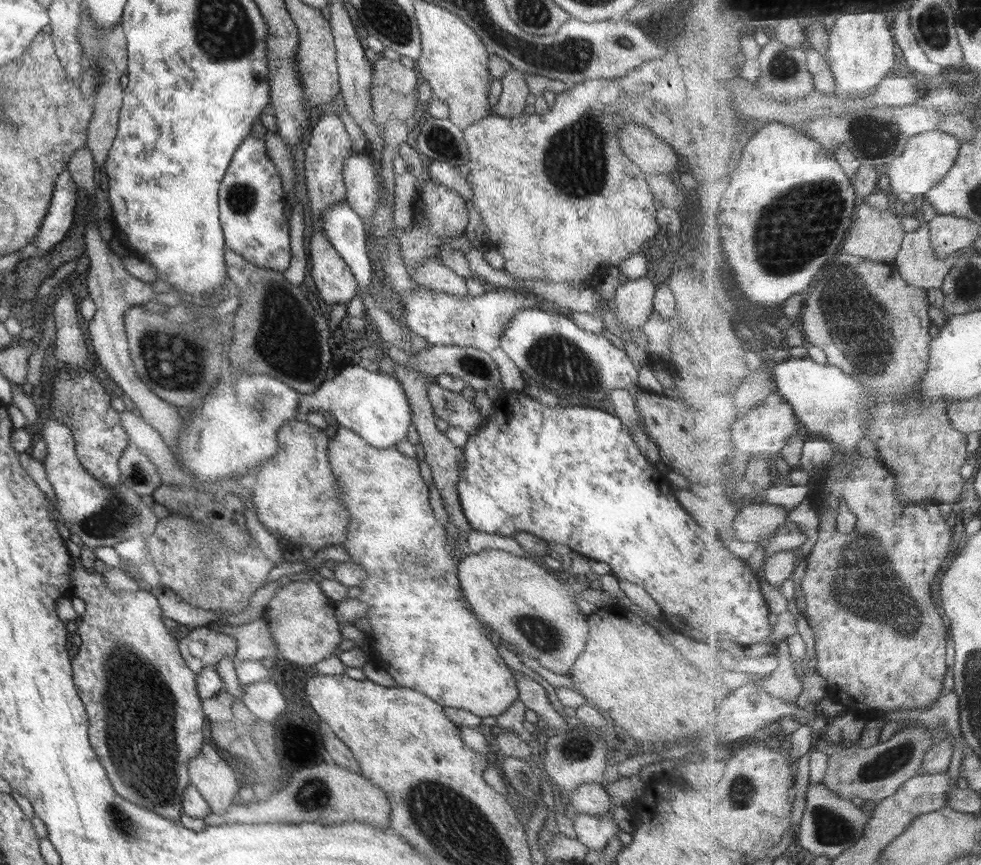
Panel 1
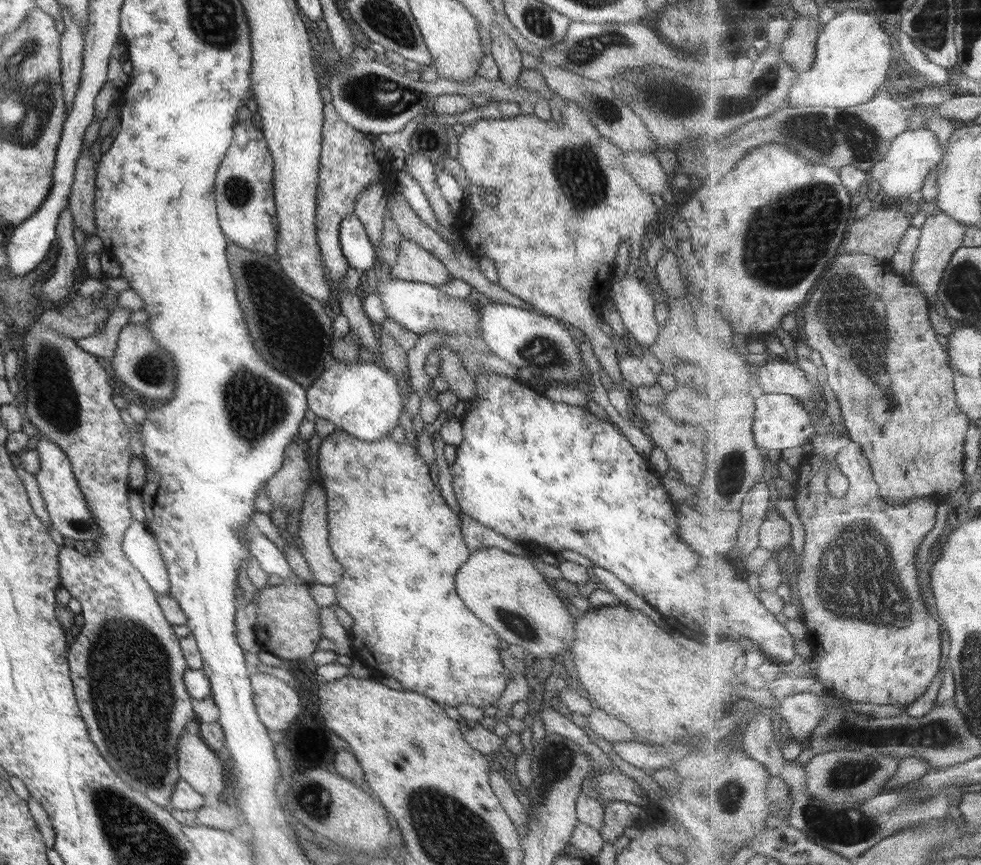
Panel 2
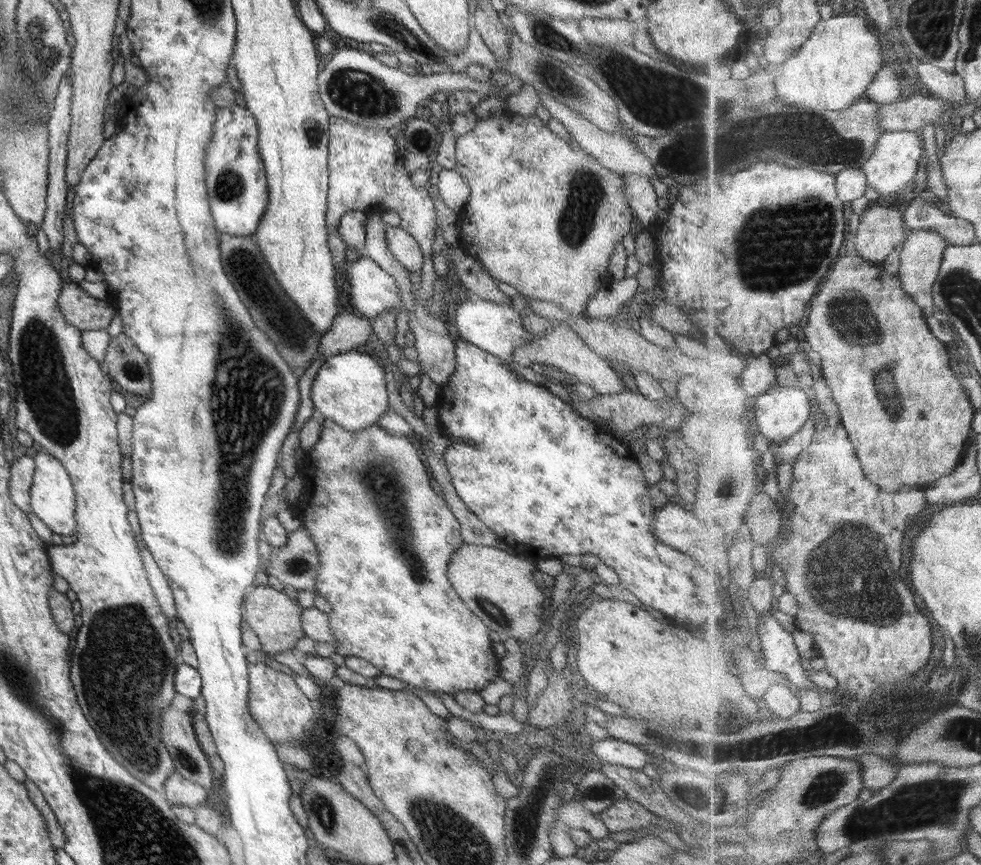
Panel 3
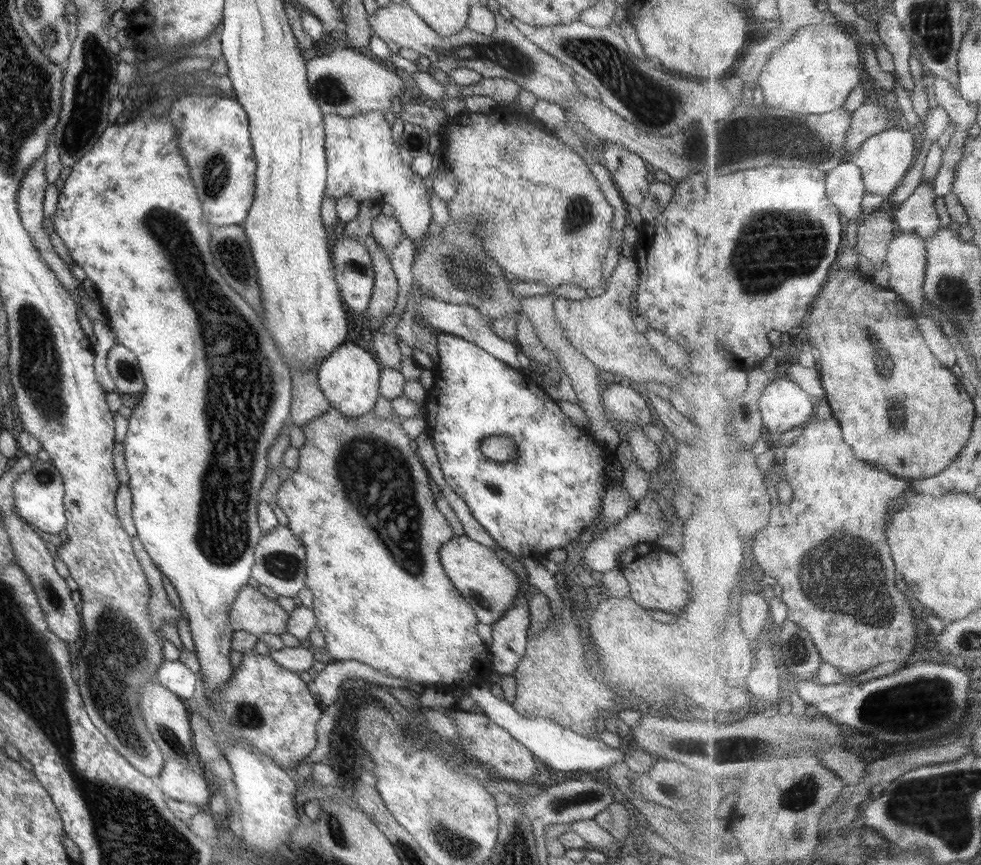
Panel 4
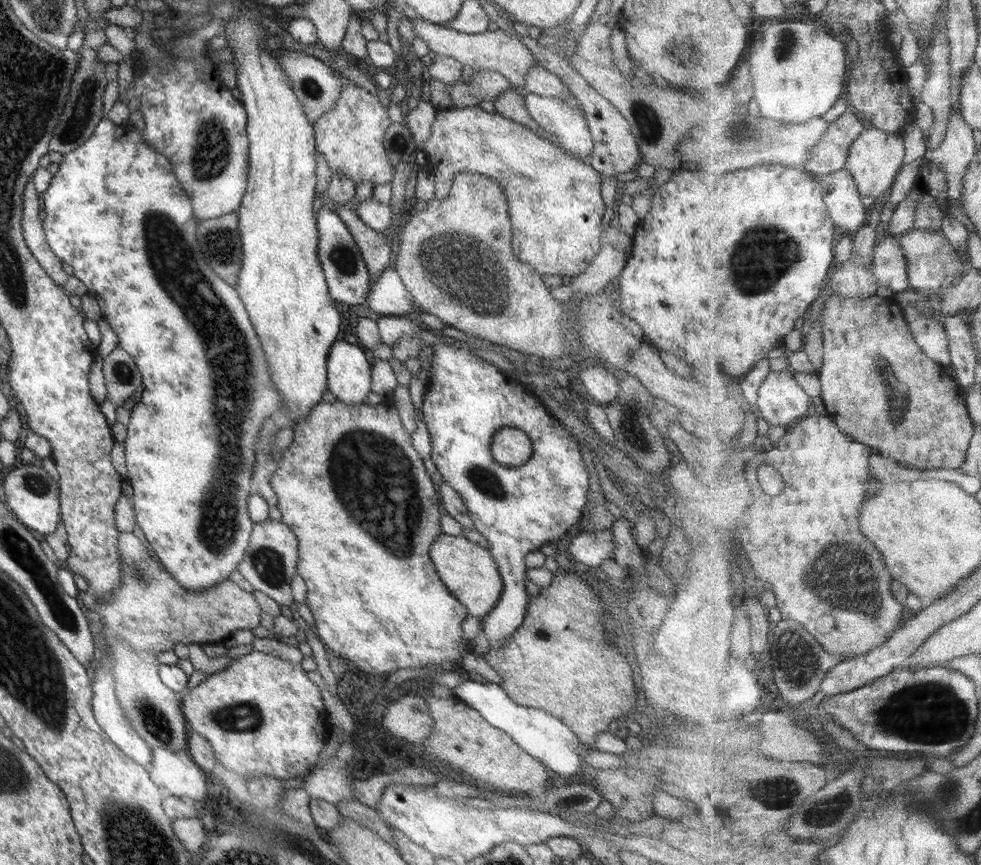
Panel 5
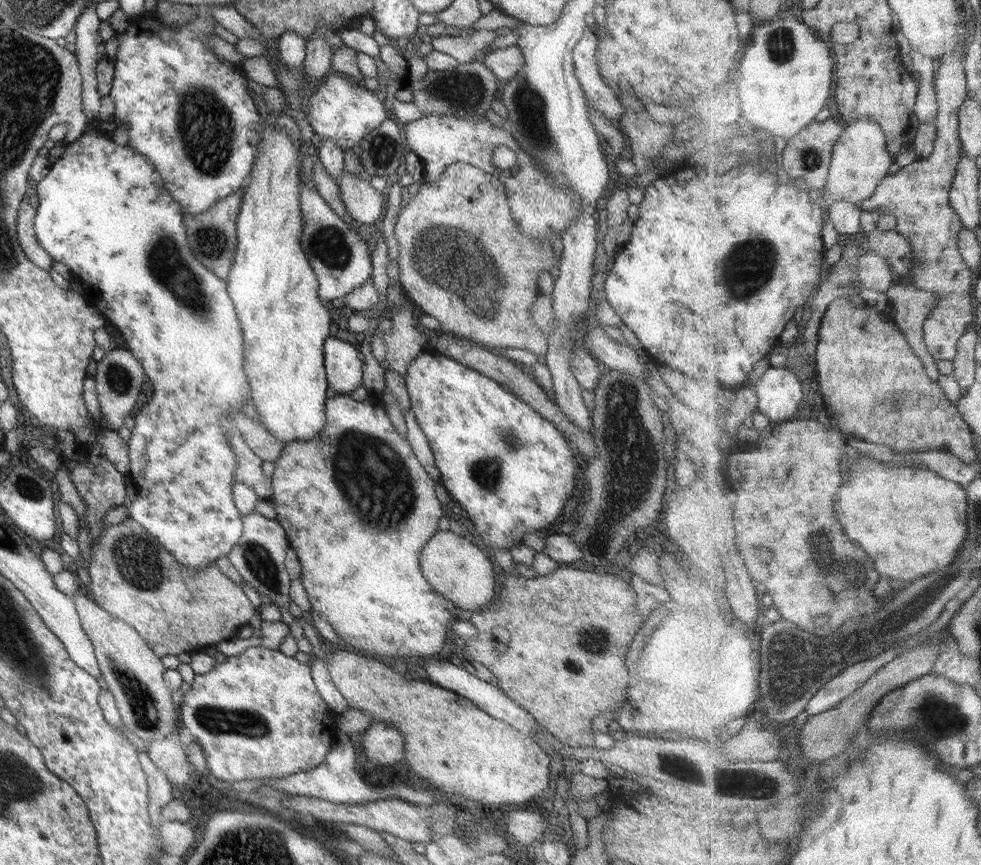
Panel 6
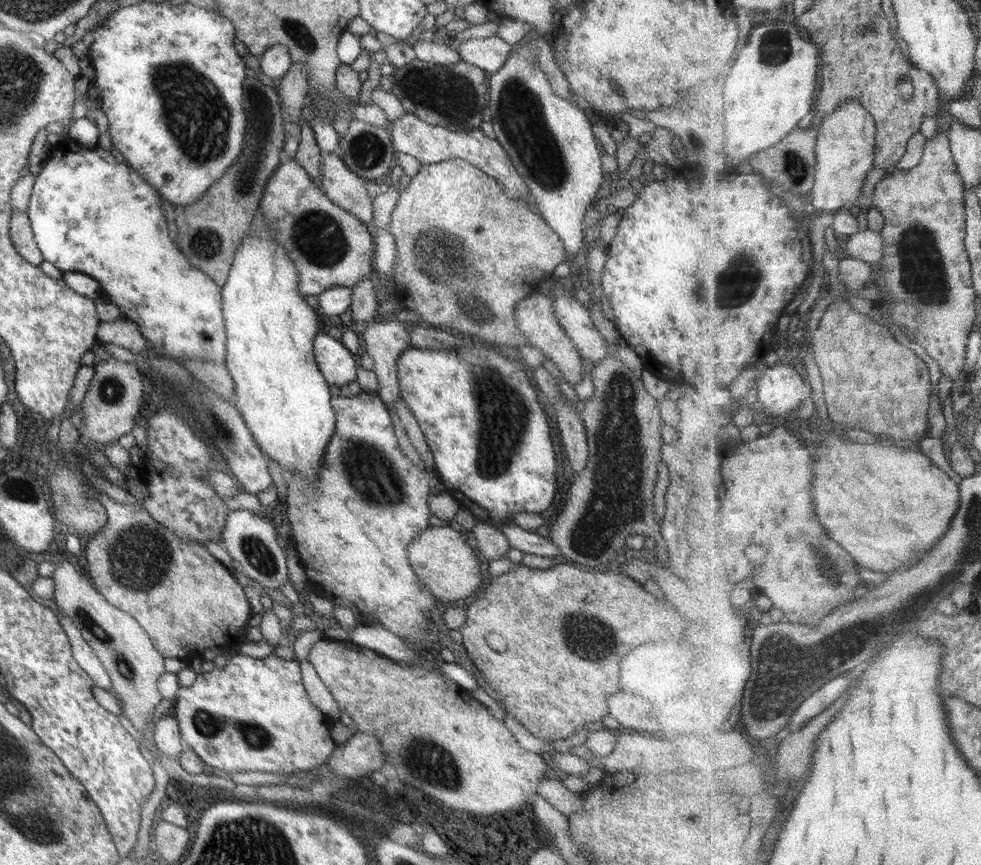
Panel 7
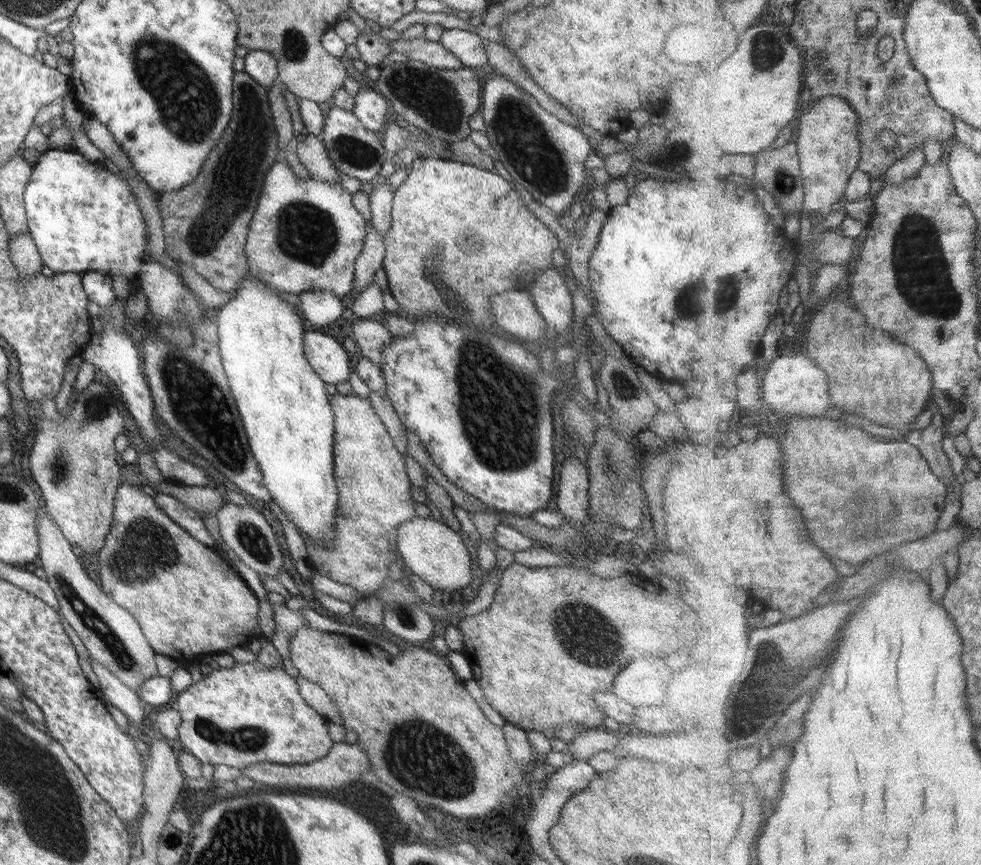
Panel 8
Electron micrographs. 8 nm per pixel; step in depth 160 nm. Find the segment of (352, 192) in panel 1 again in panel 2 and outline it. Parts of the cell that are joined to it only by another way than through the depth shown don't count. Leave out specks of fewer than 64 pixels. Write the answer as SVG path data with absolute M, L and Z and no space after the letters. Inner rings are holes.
M380 182L369 183L354 200L353 212L363 225L368 240L380 252L383 213L386 212L387 187Z

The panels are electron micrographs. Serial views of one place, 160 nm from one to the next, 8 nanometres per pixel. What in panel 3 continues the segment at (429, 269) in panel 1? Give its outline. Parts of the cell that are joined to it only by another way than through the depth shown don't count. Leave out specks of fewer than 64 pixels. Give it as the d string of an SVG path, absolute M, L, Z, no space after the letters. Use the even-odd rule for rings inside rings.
M386 226L385 229L385 244L391 252L391 255L408 273L413 271L419 272L423 267L424 256L419 250L419 244L413 237L405 232L400 226Z

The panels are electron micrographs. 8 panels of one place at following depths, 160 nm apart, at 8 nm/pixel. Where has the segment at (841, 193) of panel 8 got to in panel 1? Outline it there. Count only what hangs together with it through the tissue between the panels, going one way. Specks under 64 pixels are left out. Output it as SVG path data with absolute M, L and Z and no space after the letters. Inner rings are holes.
M940 128L911 136L908 141L905 152L902 152L901 156L889 164L887 174L890 176L890 185L895 195L901 194L904 198L913 194L925 196L952 170L960 155L962 142L948 132L943 132Z

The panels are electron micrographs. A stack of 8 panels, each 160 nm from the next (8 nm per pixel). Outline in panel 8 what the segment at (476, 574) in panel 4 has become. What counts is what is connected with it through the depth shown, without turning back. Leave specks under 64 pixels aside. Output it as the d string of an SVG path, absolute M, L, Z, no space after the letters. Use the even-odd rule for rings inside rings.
M416 515L415 519L399 525L396 548L409 570L432 589L453 592L464 588L471 580L471 560L462 537L431 517L425 519Z

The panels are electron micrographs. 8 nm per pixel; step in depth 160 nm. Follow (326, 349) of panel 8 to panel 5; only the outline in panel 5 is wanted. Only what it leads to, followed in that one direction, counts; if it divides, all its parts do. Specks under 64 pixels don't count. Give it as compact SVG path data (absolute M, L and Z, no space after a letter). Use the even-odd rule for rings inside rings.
M336 340L327 355L327 391L345 404L365 402L371 391L371 357L357 344Z

